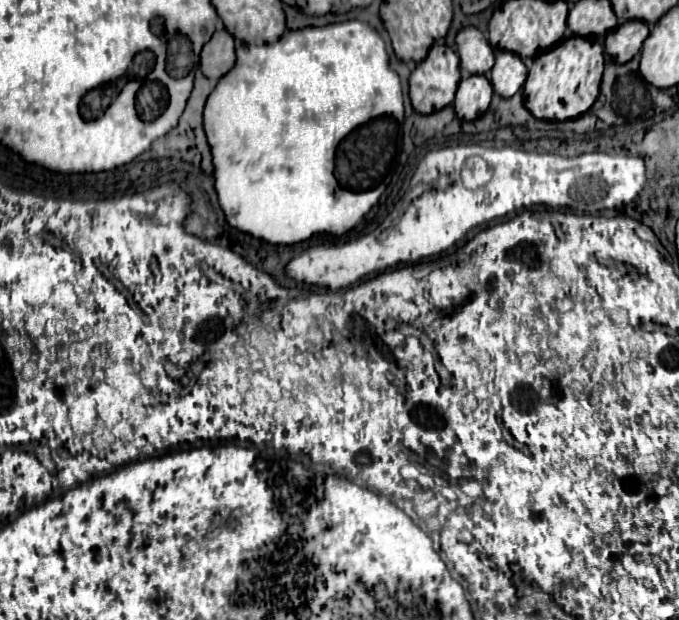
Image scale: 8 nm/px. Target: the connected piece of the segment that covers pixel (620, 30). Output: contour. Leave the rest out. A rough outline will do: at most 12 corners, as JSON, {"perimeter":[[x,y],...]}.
{"perimeter":[[624,23],[606,35],[612,61],[628,63],[650,31],[646,23]]}

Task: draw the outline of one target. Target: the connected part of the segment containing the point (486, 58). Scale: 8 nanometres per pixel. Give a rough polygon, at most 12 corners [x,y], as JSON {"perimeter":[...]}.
{"perimeter":[[476,27],[456,35],[460,67],[486,75],[494,49]]}

